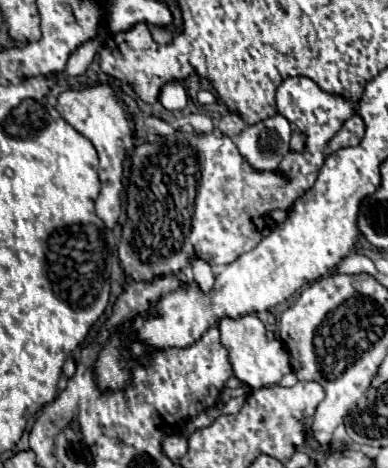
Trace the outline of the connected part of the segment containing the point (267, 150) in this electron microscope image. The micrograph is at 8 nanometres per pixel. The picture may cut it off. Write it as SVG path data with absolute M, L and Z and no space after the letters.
M276 114L258 124L246 126L234 136L234 144L254 168L276 170L282 156L290 150L290 136L290 122L282 114Z

